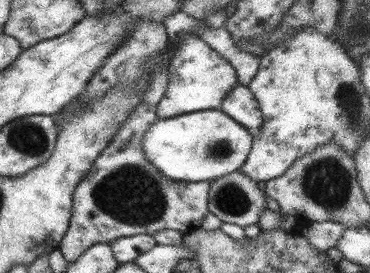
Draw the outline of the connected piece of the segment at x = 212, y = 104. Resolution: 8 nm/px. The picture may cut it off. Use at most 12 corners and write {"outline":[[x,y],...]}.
{"outline":[[183,32],[157,120],[218,110],[233,66]]}

